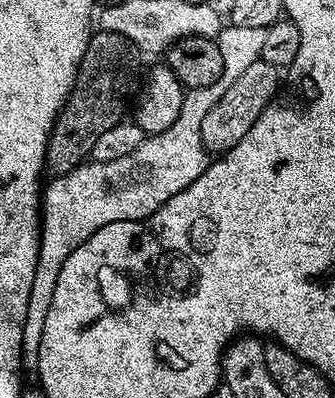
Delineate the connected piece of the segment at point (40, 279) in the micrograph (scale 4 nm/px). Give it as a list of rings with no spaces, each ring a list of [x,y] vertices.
[[[224,26],[215,38],[222,58],[222,74],[218,82],[185,91],[182,110],[178,118],[166,130],[145,135],[143,142],[129,156],[113,160],[94,160],[80,164],[74,170],[57,175],[52,185],[42,192],[42,225],[40,228],[40,254],[34,270],[34,286],[30,290],[30,302],[24,323],[25,369],[35,369],[38,350],[44,333],[46,314],[50,310],[50,298],[54,298],[54,286],[58,286],[58,274],[66,266],[66,258],[86,242],[102,226],[110,222],[147,220],[174,194],[186,190],[194,178],[204,173],[210,163],[210,153],[202,142],[202,122],[206,114],[226,94],[226,90],[255,60],[261,59],[266,45],[267,28],[237,28]]]

